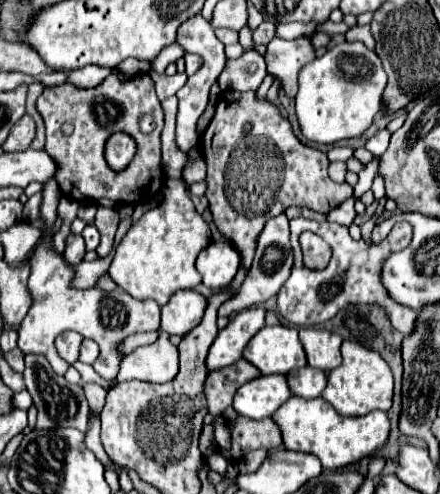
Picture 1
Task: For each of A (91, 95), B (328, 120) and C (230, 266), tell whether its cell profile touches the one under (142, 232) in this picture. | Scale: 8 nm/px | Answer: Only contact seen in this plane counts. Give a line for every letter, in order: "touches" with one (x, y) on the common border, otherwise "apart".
A: touches (161, 145)
B: apart
C: touches (196, 259)

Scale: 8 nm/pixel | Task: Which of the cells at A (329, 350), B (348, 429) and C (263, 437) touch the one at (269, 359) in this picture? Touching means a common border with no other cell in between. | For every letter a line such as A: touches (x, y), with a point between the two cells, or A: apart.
A: touches (302, 346)
B: apart
C: apart

